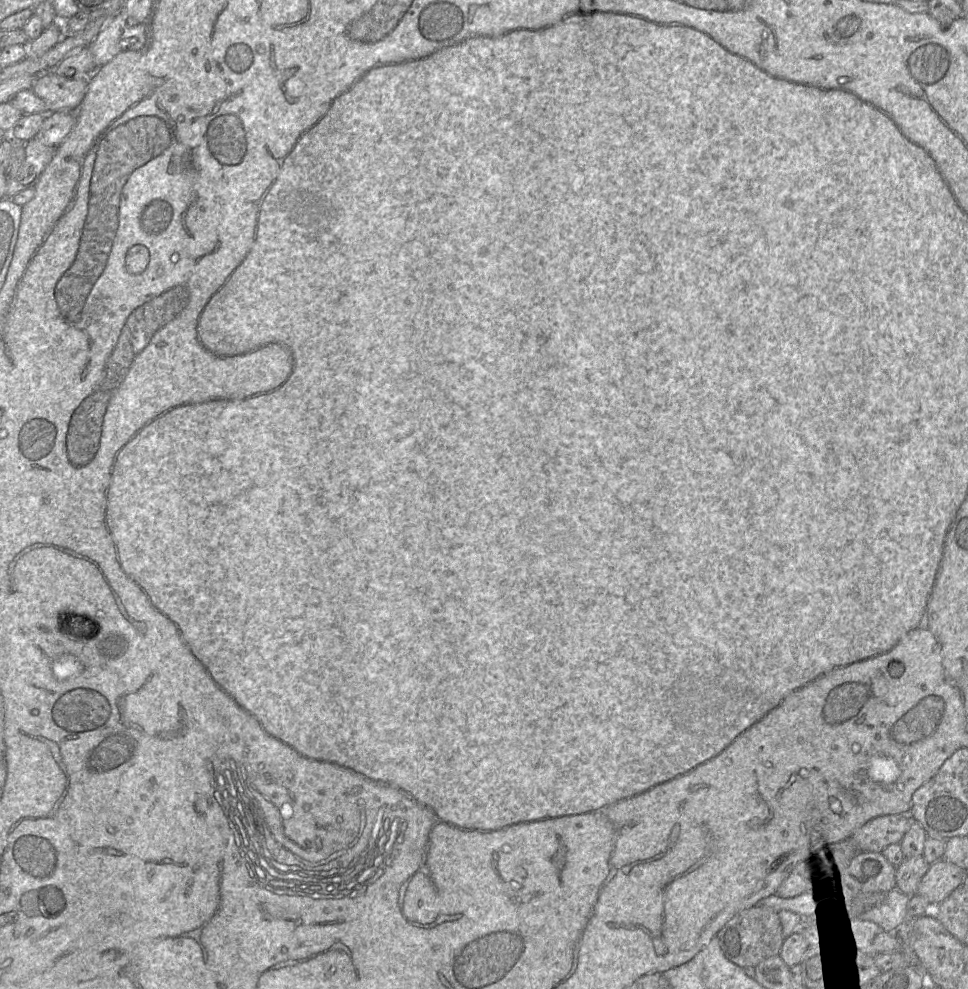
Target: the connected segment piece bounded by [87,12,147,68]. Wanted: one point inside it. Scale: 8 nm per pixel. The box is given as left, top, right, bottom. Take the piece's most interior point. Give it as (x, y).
(109, 42)

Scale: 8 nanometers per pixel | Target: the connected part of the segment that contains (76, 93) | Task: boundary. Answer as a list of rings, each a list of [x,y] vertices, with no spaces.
[[[48,71],[37,75],[31,89],[44,101],[49,112],[76,112],[86,94],[88,78],[71,79]]]

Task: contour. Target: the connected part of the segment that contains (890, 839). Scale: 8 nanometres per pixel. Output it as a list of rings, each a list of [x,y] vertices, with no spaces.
[[[883,815],[876,817],[857,829],[850,837],[860,852],[882,852],[891,844],[900,844],[909,830],[909,815]]]

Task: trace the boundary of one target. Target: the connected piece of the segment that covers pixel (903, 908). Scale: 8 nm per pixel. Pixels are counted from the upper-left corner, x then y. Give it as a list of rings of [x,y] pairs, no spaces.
[[[893,889],[885,894],[884,902],[862,914],[862,918],[874,922],[887,932],[895,932],[907,921],[907,905],[910,896]]]

